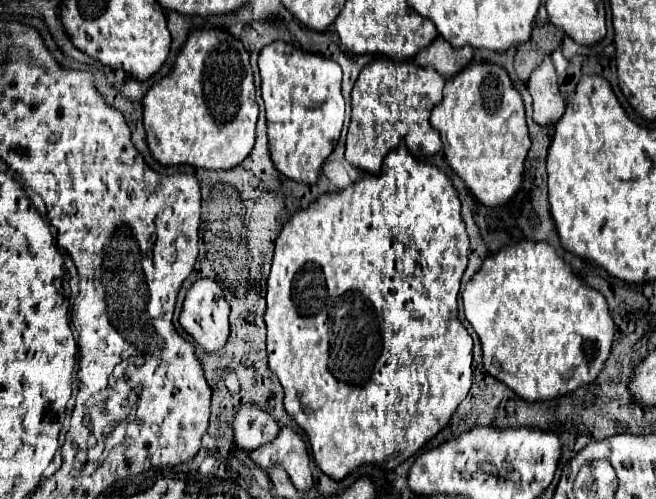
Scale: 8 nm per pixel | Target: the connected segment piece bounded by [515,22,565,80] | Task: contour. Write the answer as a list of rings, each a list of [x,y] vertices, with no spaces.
[[[553,24],[535,26],[531,32],[531,38],[517,46],[515,54],[515,72],[521,80],[527,80],[529,74],[535,70],[535,66],[543,60],[543,56],[551,54],[555,48],[561,46],[565,32]]]

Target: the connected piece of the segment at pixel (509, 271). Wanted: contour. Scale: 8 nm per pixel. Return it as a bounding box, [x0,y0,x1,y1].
[463,240,615,402]

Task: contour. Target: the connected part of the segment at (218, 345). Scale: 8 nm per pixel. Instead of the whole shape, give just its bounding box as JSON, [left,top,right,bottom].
[179,278,229,354]

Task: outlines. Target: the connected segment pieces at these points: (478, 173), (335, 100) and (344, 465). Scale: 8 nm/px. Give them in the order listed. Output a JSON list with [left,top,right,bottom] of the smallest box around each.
[[431,62,531,208],[259,40,345,184],[265,144,473,480]]

